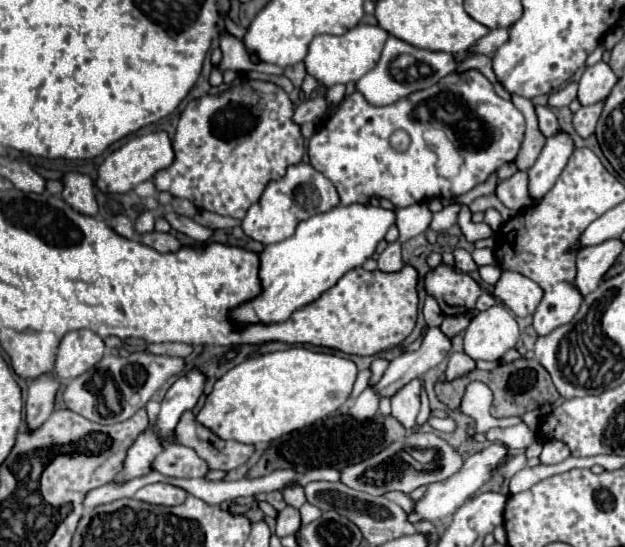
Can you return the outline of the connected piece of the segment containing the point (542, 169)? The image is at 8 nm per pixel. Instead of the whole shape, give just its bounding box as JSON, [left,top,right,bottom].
[529,131,573,199]

